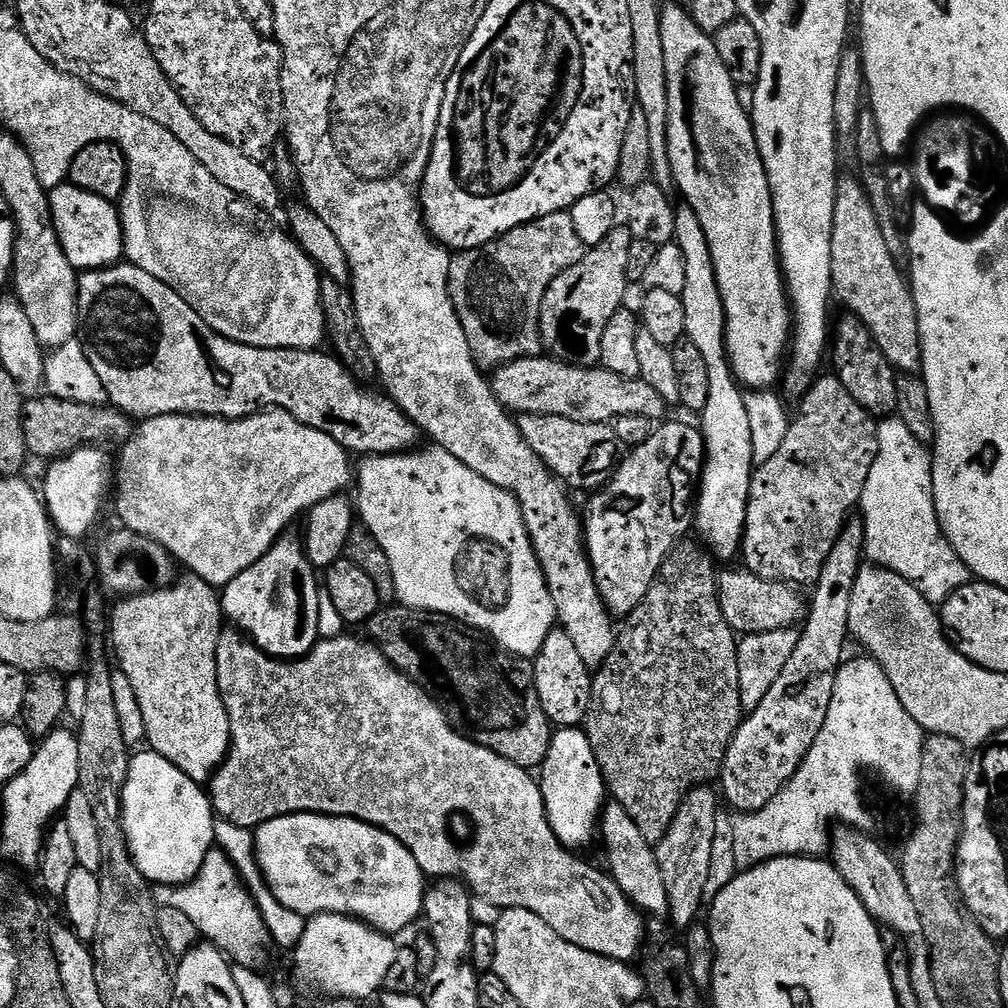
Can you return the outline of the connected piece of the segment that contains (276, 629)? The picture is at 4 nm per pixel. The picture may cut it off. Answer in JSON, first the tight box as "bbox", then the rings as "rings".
{"bbox":[220,534,322,660],"rings":[[[292,534],[281,536],[261,560],[254,562],[254,566],[242,570],[238,578],[225,584],[220,596],[220,606],[225,617],[229,621],[233,620],[236,623],[233,625],[245,633],[248,639],[258,645],[267,656],[274,656],[277,660],[295,660],[304,656],[322,636],[320,633],[322,588],[318,583],[318,572],[308,560],[305,545],[297,540]]]}

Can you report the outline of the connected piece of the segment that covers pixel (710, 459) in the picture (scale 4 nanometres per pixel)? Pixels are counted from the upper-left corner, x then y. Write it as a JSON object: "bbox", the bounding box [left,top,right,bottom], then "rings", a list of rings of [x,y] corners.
{"bbox":[674,202,754,561],"rings":[[[686,202],[677,203],[675,209],[674,242],[682,250],[682,258],[686,258],[686,286],[682,286],[680,295],[686,313],[684,335],[702,354],[710,378],[710,399],[702,413],[704,466],[694,500],[694,528],[700,531],[699,543],[717,561],[732,560],[740,556],[740,543],[744,540],[746,506],[754,471],[750,414],[746,414],[745,389],[732,373],[732,363],[728,361],[726,310],[718,290],[714,258],[710,258],[706,230],[702,230],[698,214],[694,214]]]}

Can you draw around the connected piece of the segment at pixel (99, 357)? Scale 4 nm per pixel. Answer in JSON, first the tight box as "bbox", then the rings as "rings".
{"bbox":[78,262,422,457],"rings":[[[127,262],[113,264],[110,268],[94,268],[85,271],[79,277],[78,286],[78,314],[80,315],[79,331],[82,333],[82,343],[85,354],[94,366],[95,373],[102,380],[111,407],[119,408],[129,418],[151,418],[154,416],[178,416],[181,414],[195,414],[198,416],[218,416],[222,420],[241,420],[247,416],[254,416],[258,412],[276,409],[288,412],[295,420],[310,426],[314,430],[322,430],[322,434],[330,434],[334,442],[338,442],[348,453],[361,452],[361,457],[391,456],[401,452],[413,451],[421,443],[422,433],[418,425],[397,406],[386,394],[369,390],[351,375],[346,367],[337,360],[335,355],[327,356],[324,350],[294,350],[293,348],[255,348],[234,342],[222,334],[212,332],[206,322],[185,302],[170,286],[166,286],[154,274],[146,274],[138,266]]]}

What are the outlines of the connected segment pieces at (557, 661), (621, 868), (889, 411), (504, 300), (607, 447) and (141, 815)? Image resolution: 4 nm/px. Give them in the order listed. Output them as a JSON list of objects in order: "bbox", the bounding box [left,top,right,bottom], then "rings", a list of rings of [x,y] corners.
[{"bbox":[534,626,593,728],"rings":[[[557,626],[542,642],[542,650],[534,658],[534,686],[538,690],[538,702],[546,714],[546,718],[556,728],[579,728],[588,719],[588,711],[592,705],[593,669],[582,662],[574,647],[570,634]]]},{"bbox":[598,803,668,918],"rings":[[[605,803],[598,821],[598,832],[601,837],[604,835],[604,848],[608,851],[607,871],[622,894],[626,894],[628,901],[635,904],[641,913],[652,918],[667,917],[668,895],[666,884],[662,882],[662,872],[658,870],[655,847],[642,838],[638,826],[634,826],[634,818],[630,818],[620,804]]]},{"bbox":[830,314,898,418],"rings":[[[844,314],[840,321],[834,324],[834,339],[830,344],[830,364],[834,367],[835,376],[842,386],[850,390],[854,402],[862,406],[870,415],[877,418],[888,418],[895,413],[898,406],[898,373],[892,363],[884,357],[878,342],[874,342],[872,332],[857,316]]]},{"bbox":[448,210,585,370],"rings":[[[565,210],[526,222],[481,248],[460,250],[452,256],[448,293],[477,365],[495,370],[501,364],[541,355],[542,298],[558,274],[582,262],[585,251],[582,238],[574,231],[572,213]]]},{"bbox":[516,414,622,494],"rings":[[[523,414],[516,420],[516,425],[522,438],[526,438],[526,446],[530,446],[530,450],[534,450],[538,458],[542,458],[542,462],[552,471],[552,475],[569,489],[577,488],[580,492],[591,494],[603,488],[612,479],[612,473],[622,459],[622,445],[618,434],[614,434],[611,423],[591,424],[590,422],[574,422],[570,418],[561,416]]]},{"bbox":[122,750,217,885],"rings":[[[140,750],[128,761],[128,773],[122,794],[122,814],[124,815],[124,833],[128,843],[128,853],[134,858],[138,870],[142,870],[153,885],[182,885],[199,873],[206,860],[206,854],[216,844],[217,817],[212,811],[209,793],[199,784],[195,784],[178,766],[166,762],[162,754],[151,750]]]}]

